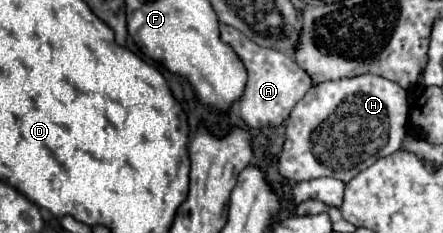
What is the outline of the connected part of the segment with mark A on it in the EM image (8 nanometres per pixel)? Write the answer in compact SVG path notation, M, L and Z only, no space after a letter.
M220 25L220 33L222 33L222 39L234 47L234 51L240 55L240 59L244 61L244 65L248 69L248 85L246 85L244 97L238 103L242 119L252 129L280 127L288 119L294 105L312 87L310 75L302 67L298 67L298 63L290 55L280 53L276 49L260 47L254 41L250 41L244 33L240 33L238 29L234 29L230 25Z

